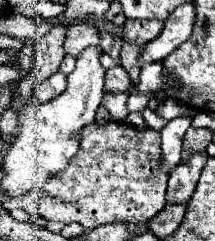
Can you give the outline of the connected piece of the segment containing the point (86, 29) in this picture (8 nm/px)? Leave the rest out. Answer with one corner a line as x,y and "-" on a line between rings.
88,24
68,26
68,34
64,42
64,48
68,54
78,56
80,50
84,50
86,46
98,46
98,44
100,44
100,34
94,26
88,26

